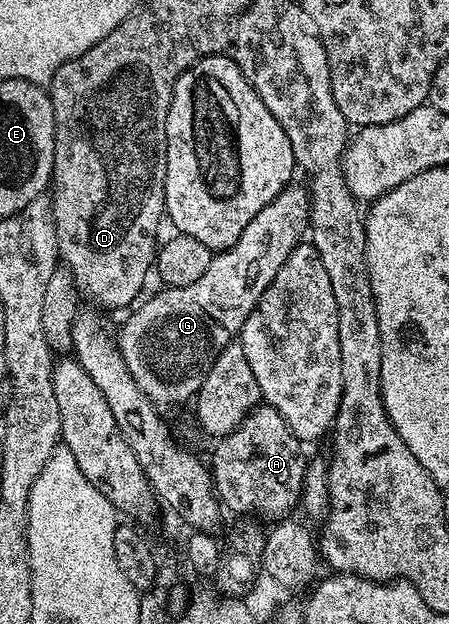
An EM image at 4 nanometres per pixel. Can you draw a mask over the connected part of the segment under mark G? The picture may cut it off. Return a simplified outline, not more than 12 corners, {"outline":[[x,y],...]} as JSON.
{"outline":[[289,185],[116,344],[150,402],[191,404],[309,230]]}

